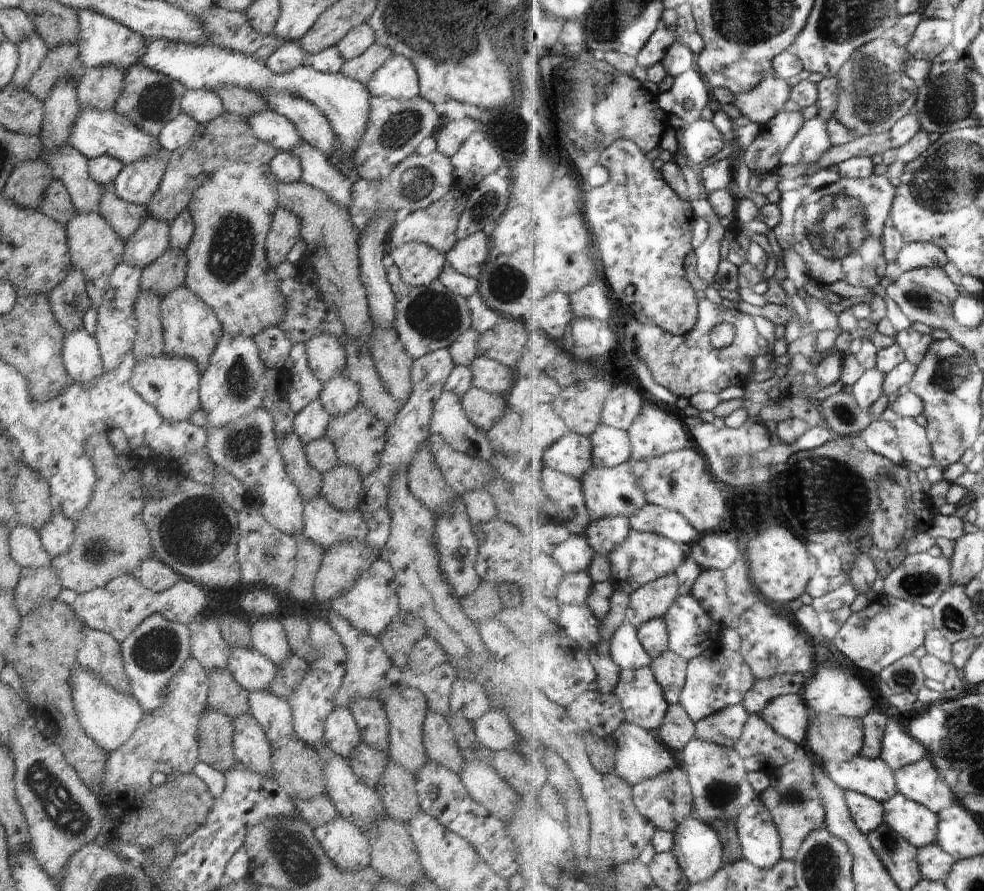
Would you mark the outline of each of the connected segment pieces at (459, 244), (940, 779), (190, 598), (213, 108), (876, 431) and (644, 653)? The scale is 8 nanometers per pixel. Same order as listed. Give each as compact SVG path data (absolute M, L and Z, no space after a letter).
M476 232L468 238L457 240L456 244L445 254L445 257L456 272L478 281L482 265L488 258L491 244L489 237L482 232Z
M931 758L906 765L897 771L899 792L906 798L930 807L936 814L942 814L955 802L957 795L944 780L943 772Z
M124 574L114 578L104 587L97 587L81 593L71 606L72 611L90 629L110 634L118 643L122 643L147 617L158 614L165 620L188 626L196 621L196 616L213 613L208 605L206 589L189 579L180 578L174 586L160 593L147 590L134 576Z
M187 90L180 104L181 112L198 124L212 122L225 112L222 100L211 90Z
M874 422L870 428L866 428L864 438L874 452L888 456L896 464L904 462L904 456L898 446L898 432L890 422Z
M630 621L624 623L614 635L611 653L622 671L638 670L654 662L653 655L641 640L639 627Z

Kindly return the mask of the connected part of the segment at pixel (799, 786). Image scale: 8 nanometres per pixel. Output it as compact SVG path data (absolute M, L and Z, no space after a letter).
M797 757L769 775L771 785L760 796L764 798L766 806L770 806L774 820L782 832L784 858L794 860L802 848L802 842L808 838L808 834L827 825L826 805L822 792L818 790L816 766L812 760L800 760Z

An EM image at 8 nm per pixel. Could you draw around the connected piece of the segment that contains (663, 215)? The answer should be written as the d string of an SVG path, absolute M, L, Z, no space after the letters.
M618 140L614 146L610 146L602 156L602 164L606 164L608 170L612 172L612 180L602 188L592 190L588 198L588 210L590 222L598 234L606 276L610 278L614 292L618 290L618 298L626 304L636 302L644 304L652 320L664 330L670 330L676 336L690 334L698 324L698 300L700 300L696 288L684 274L686 258L694 250L692 236L698 222L692 202L678 196L678 192L666 182L662 170L656 170L652 160L632 140Z

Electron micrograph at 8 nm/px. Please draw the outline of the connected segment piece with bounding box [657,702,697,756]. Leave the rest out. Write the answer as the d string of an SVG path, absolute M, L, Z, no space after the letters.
M680 702L671 706L664 725L657 733L661 741L674 754L680 756L683 750L694 740L694 737L697 736L697 722Z

